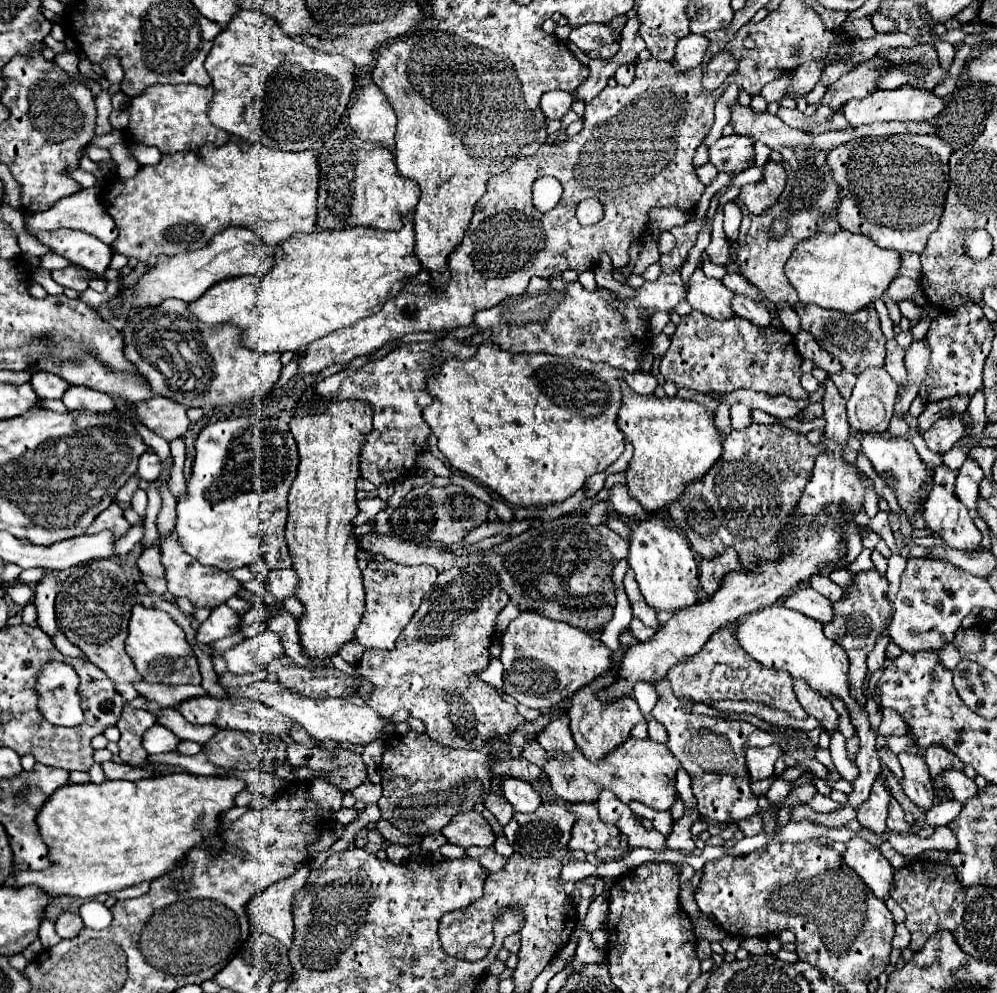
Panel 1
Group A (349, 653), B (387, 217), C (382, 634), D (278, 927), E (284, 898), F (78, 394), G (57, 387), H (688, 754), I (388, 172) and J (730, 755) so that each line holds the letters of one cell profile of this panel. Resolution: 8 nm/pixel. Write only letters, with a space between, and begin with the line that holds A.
A
B I
C
D E
F
G
H J

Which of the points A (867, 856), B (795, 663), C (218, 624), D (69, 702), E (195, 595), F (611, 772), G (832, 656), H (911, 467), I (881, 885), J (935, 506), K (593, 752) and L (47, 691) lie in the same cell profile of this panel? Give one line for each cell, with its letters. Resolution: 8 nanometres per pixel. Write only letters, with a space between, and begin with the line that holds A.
A I
B G
C
D L
E
F
H
J
K

